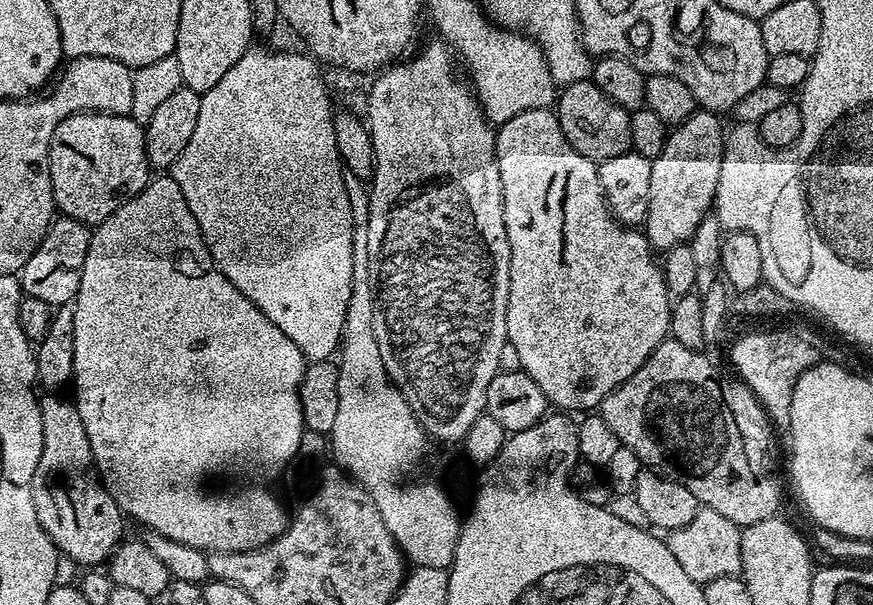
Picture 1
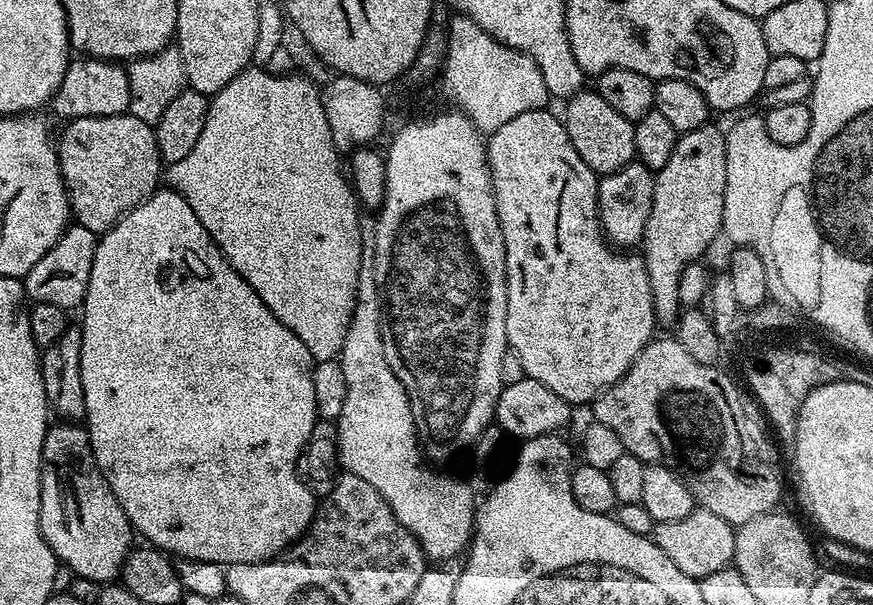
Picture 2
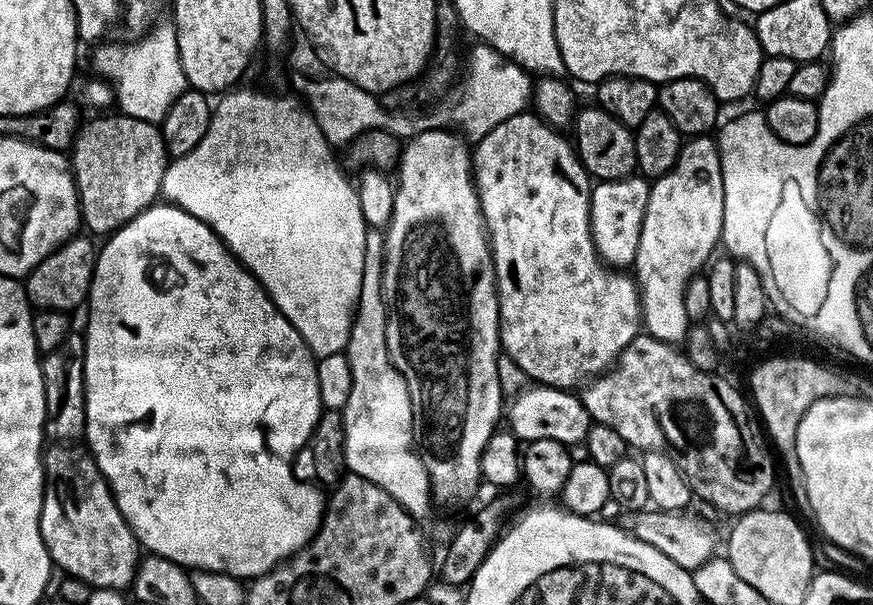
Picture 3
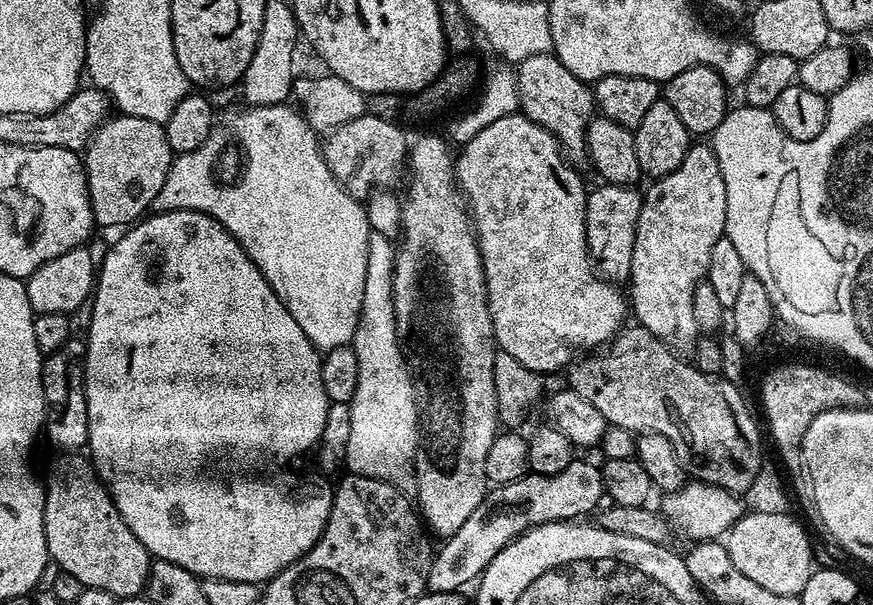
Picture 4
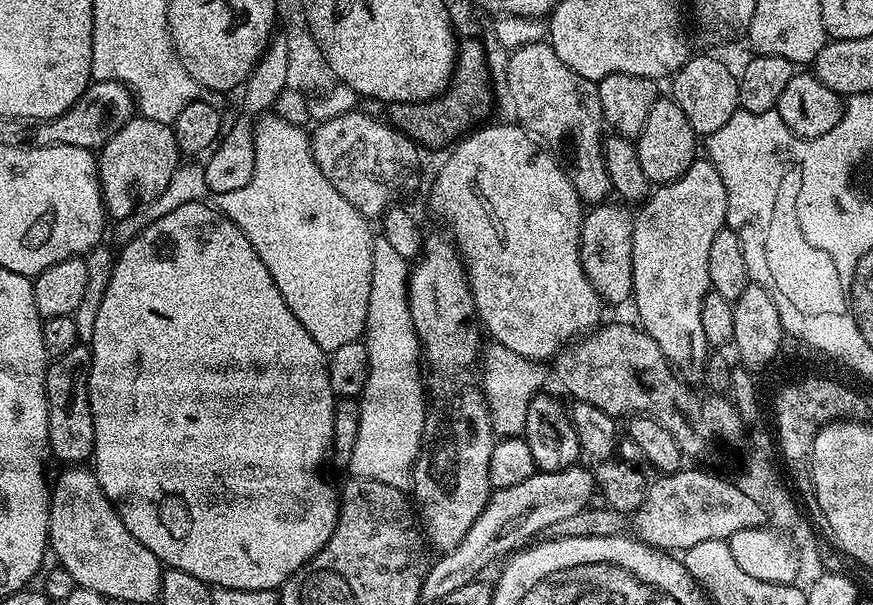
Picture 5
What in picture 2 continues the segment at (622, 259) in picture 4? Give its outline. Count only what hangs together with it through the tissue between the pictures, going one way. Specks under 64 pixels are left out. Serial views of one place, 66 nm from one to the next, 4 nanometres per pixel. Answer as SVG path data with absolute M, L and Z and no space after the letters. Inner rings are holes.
M633 162L617 168L614 172L605 172L599 177L596 186L596 215L600 217L600 231L604 233L609 245L620 250L632 250L641 243L650 218L650 206L654 198L653 169Z

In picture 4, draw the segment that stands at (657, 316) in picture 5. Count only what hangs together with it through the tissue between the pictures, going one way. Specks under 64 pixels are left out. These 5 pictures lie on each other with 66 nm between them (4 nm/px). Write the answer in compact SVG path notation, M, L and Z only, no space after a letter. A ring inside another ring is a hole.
M696 142L689 147L688 153L682 158L682 164L676 170L665 176L653 179L652 184L643 193L644 201L642 210L638 214L638 226L636 227L636 237L634 238L634 262L632 263L632 296L630 292L630 312L636 315L635 323L641 328L650 330L662 343L667 344L673 350L680 348L695 349L698 343L698 329L694 318L694 290L708 274L708 263L710 262L710 250L714 250L714 242L718 242L724 235L724 223L726 222L726 182L722 182L722 170L718 166L718 158L714 154L711 143Z

